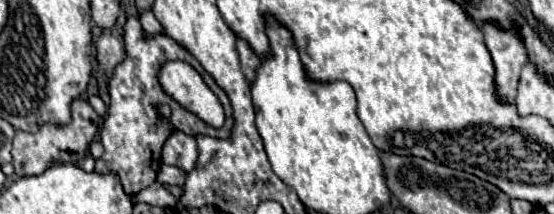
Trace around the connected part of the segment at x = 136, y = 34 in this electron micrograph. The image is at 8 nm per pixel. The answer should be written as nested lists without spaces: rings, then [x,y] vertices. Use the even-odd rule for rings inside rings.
[[[127,16],[125,26],[123,26],[123,40],[125,40],[127,56],[121,64],[115,66],[113,76],[109,78],[111,104],[107,108],[107,114],[103,118],[103,128],[101,128],[101,144],[105,146],[105,152],[97,160],[95,170],[97,172],[117,172],[121,178],[123,190],[127,194],[137,194],[139,190],[143,190],[155,182],[157,172],[161,168],[163,144],[175,130],[185,132],[189,136],[203,134],[203,136],[225,140],[231,136],[233,110],[231,110],[231,102],[229,102],[229,96],[225,94],[225,90],[215,82],[215,78],[211,78],[211,74],[207,74],[207,70],[203,70],[203,66],[195,60],[195,56],[191,56],[183,46],[179,46],[179,42],[175,42],[173,38],[167,38],[167,34],[163,34],[163,32],[147,36],[141,26],[139,16]],[[175,58],[191,64],[199,74],[203,74],[203,80],[207,82],[207,86],[217,94],[217,98],[221,100],[221,104],[225,108],[223,128],[215,130],[193,116],[187,118],[185,110],[159,88],[159,82],[155,78],[159,66],[165,60],[175,60]],[[159,104],[167,104],[171,108],[171,114],[163,116],[159,112]]]

